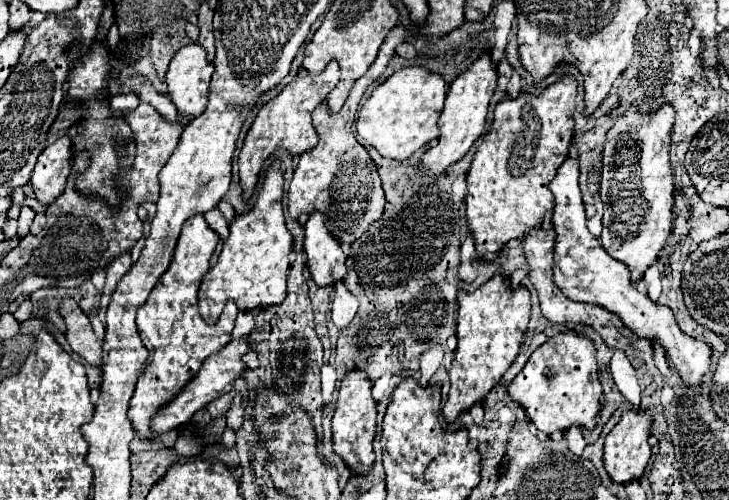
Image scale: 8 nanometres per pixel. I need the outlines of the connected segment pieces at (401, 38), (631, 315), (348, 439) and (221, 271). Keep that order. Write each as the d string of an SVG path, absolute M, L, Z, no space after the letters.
M395 25L389 35L385 37L379 55L375 63L369 67L369 71L355 83L351 89L345 105L339 113L331 113L327 101L315 107L313 111L313 127L319 135L319 143L311 149L301 153L299 165L293 173L293 181L289 185L289 213L291 217L299 219L303 213L323 211L327 215L327 227L329 231L341 241L341 243L353 243L359 239L367 227L377 221L383 213L385 205L385 193L381 189L381 179L377 175L377 167L371 161L369 153L363 145L357 143L353 135L353 121L359 107L359 101L365 93L365 89L383 75L389 59L395 55L397 45L409 41L409 29L405 25Z
M567 157L559 167L555 179L549 183L549 189L555 197L553 207L553 225L557 231L557 245L555 245L555 283L559 289L573 301L601 305L611 313L617 313L623 323L641 339L649 341L651 345L659 343L669 357L669 363L677 369L679 377L691 391L701 391L701 383L705 373L711 367L711 347L705 341L693 339L685 335L679 325L675 323L673 311L667 305L659 305L649 299L649 295L639 293L635 283L631 281L629 269L625 263L613 259L603 249L601 241L587 231L585 225L585 209L579 191L579 161L577 157Z
M349 369L339 387L339 397L333 413L333 443L335 451L343 457L347 467L355 473L367 473L375 461L373 439L375 439L375 399L371 397L371 379L361 369Z
M275 159L275 163L265 171L265 179L253 209L235 215L229 225L229 237L225 239L223 249L219 253L219 261L207 271L201 281L199 311L203 313L203 319L209 319L209 323L215 323L227 299L233 299L239 309L261 309L273 303L281 303L285 299L293 237L285 225L281 197L283 171L281 159Z

